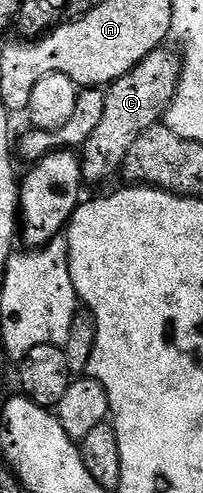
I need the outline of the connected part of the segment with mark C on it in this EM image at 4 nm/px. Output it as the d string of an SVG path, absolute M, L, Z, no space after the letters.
M162 46L152 50L131 72L109 84L105 92L103 117L79 154L82 179L88 185L113 178L116 174L118 177L135 140L147 128L158 125L164 119L178 88L181 67L182 57Z

